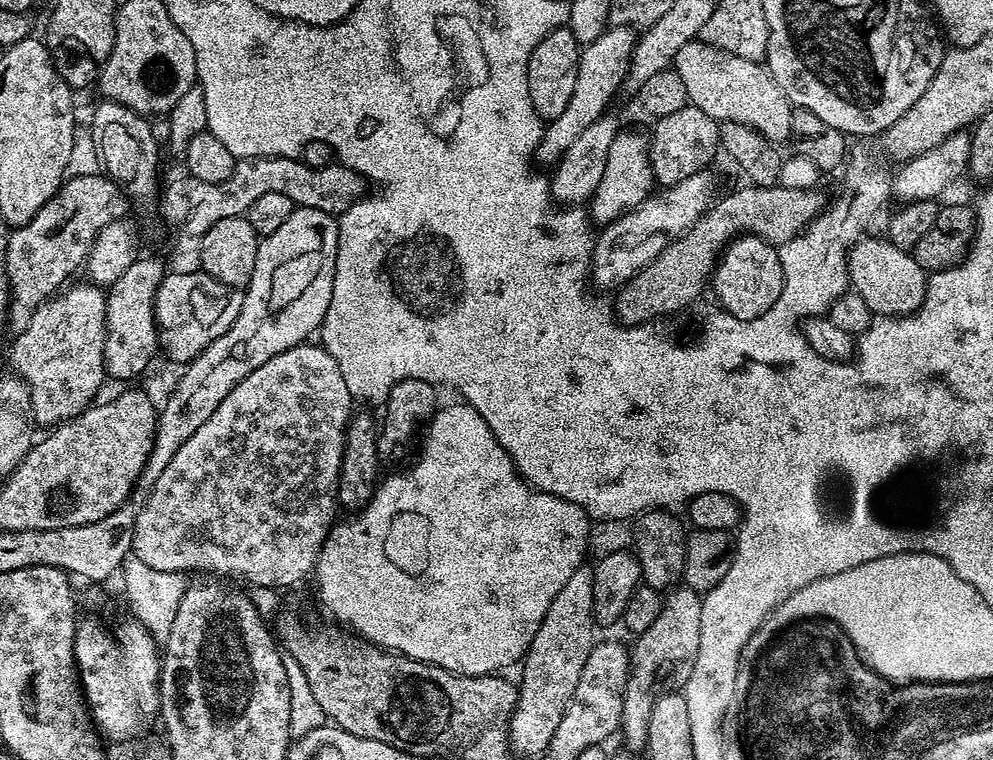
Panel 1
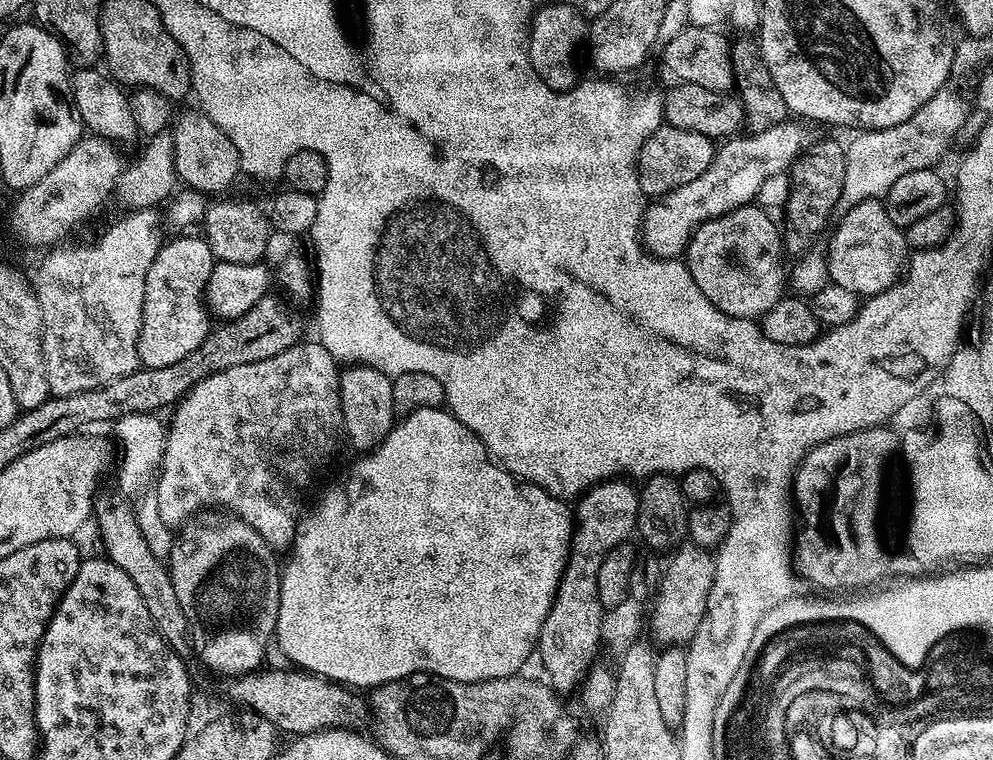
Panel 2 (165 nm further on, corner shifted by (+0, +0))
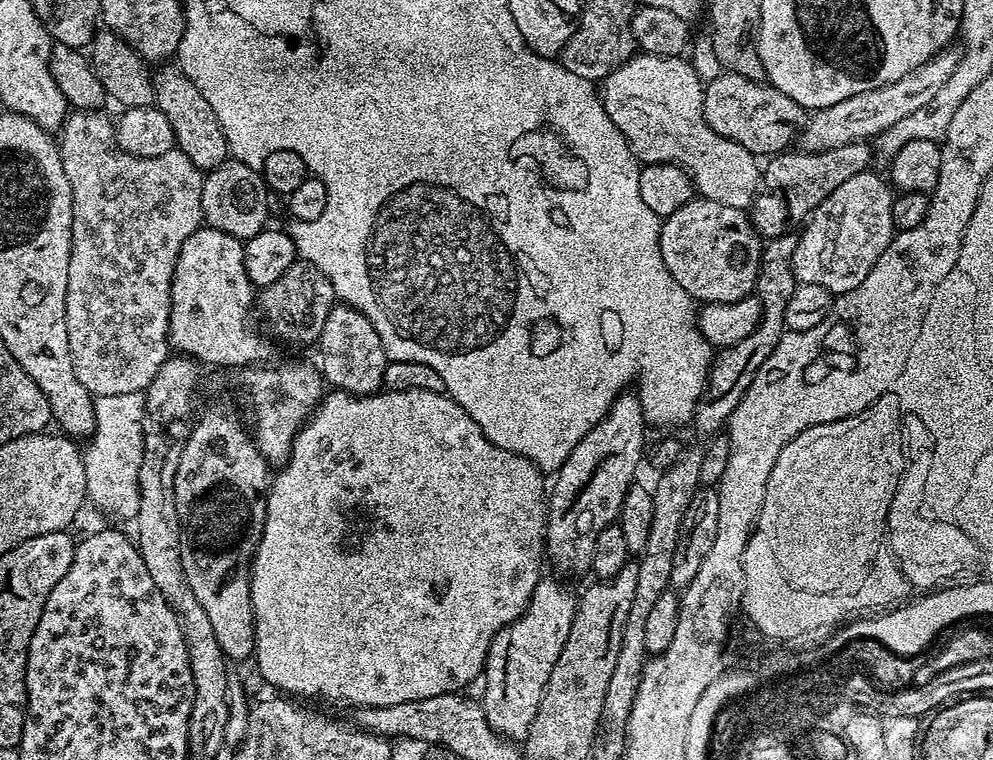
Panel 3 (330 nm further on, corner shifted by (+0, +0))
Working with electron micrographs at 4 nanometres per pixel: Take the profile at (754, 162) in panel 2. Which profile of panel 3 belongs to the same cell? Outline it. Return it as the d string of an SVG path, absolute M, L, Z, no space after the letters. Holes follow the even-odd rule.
M955 47L943 48L938 54L934 54L922 66L910 70L910 74L905 74L903 78L898 78L896 82L890 82L886 86L878 86L874 90L866 90L862 94L854 94L854 98L846 98L843 102L834 102L834 106L815 109L805 119L804 127L798 137L803 151L821 152L834 146L843 144L853 144L855 140L865 142L881 136L894 122L899 122L901 118L907 118L914 114L914 110L922 110L938 90L942 90L946 78L954 74L954 66L958 66L960 53Z

